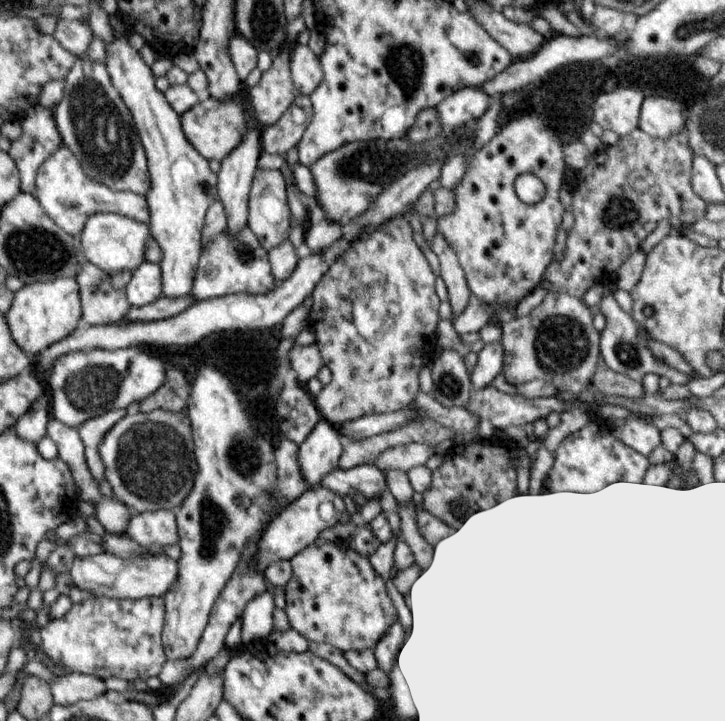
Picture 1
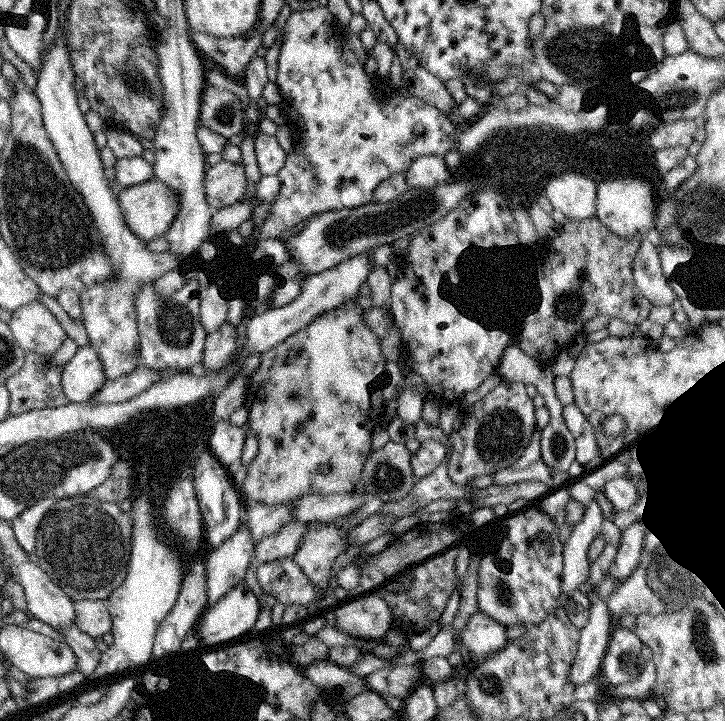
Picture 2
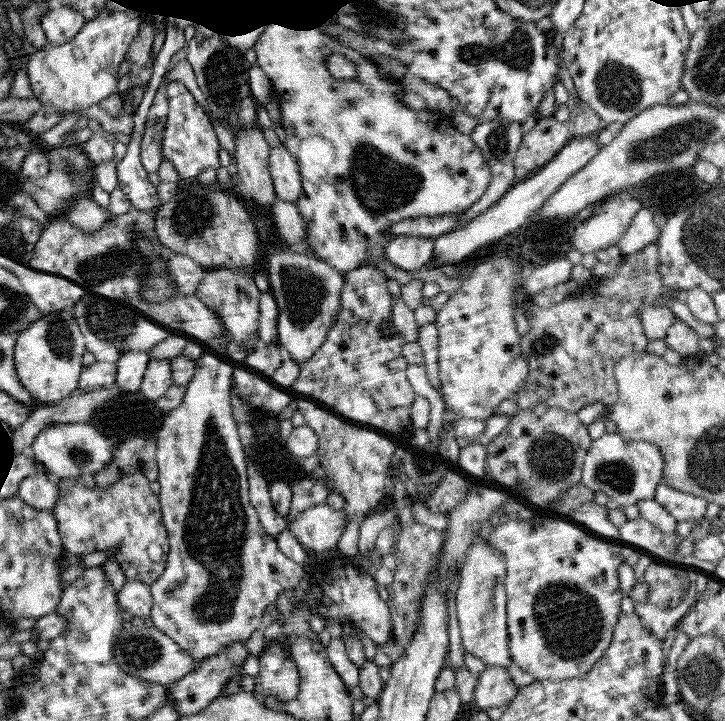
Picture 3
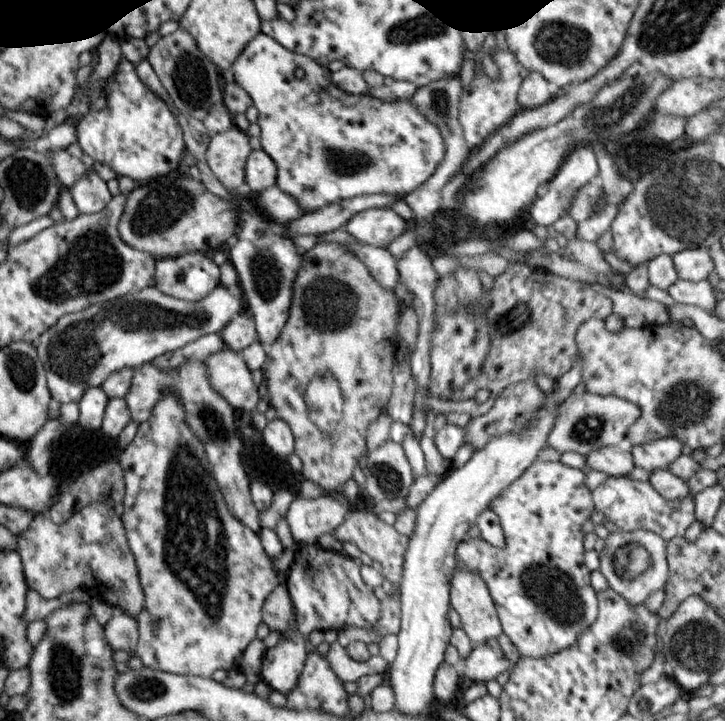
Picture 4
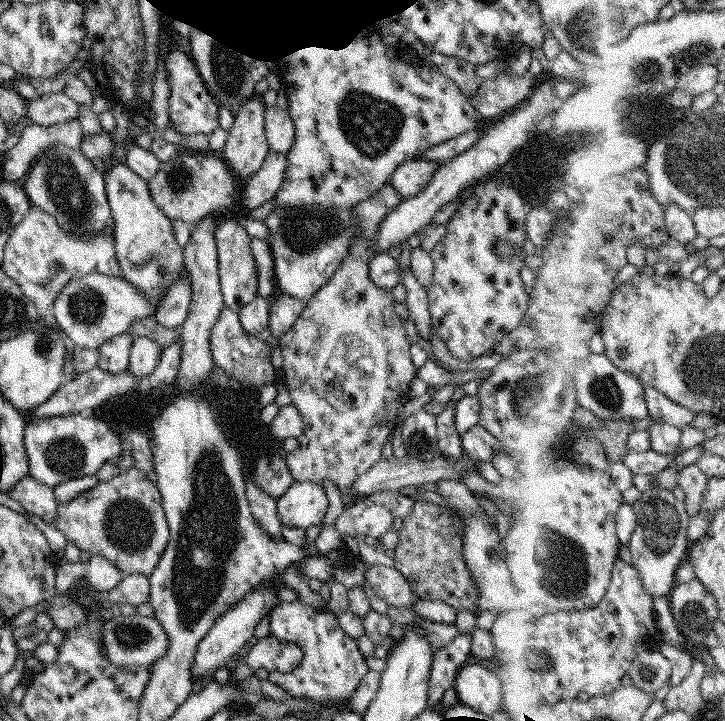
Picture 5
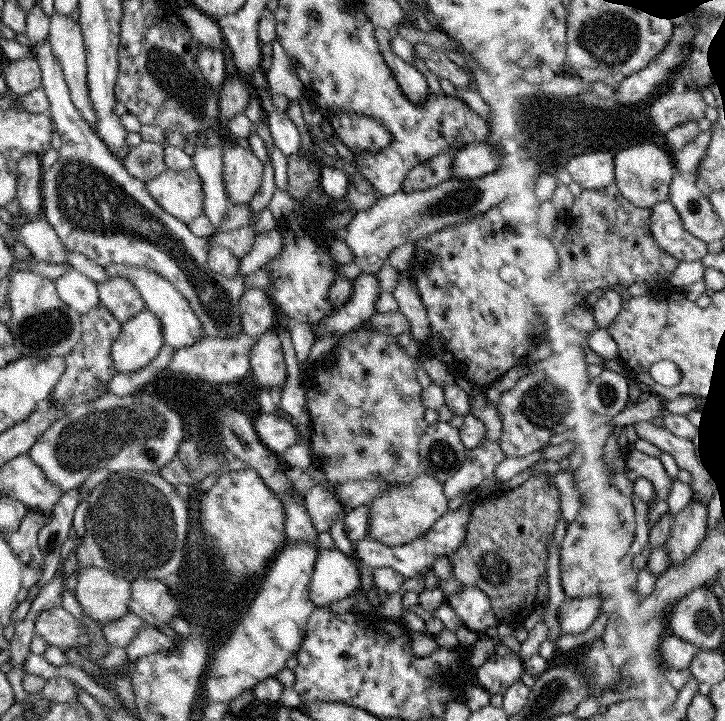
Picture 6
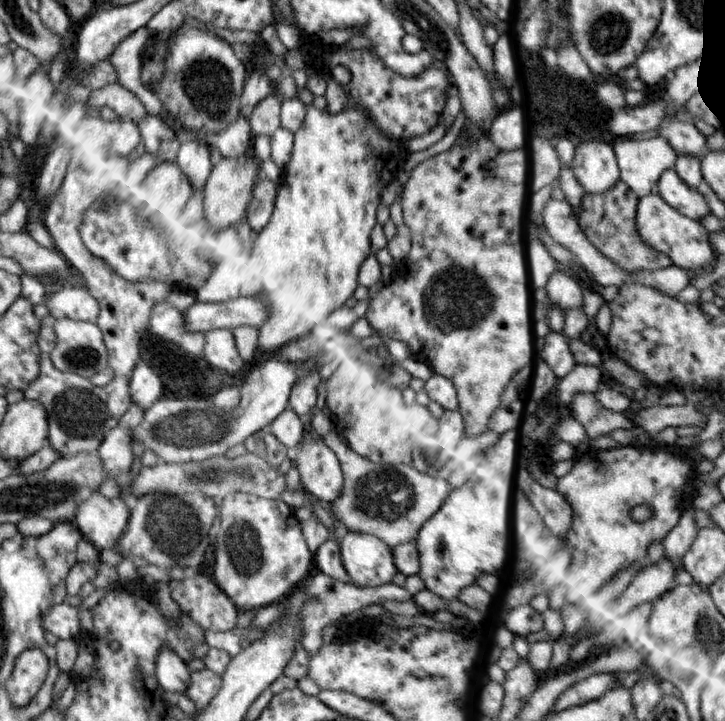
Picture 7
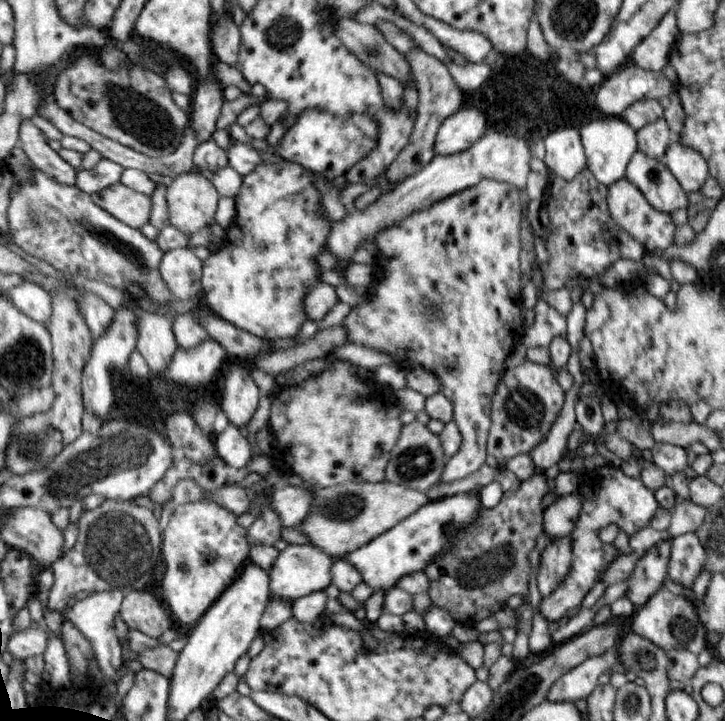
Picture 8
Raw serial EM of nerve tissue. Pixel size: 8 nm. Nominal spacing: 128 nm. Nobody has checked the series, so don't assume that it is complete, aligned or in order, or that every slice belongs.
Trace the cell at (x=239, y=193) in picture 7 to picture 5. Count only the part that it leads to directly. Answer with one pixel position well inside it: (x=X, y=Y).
(x=246, y=151)

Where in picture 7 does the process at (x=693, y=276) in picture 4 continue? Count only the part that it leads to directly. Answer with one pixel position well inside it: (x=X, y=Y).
(x=683, y=198)

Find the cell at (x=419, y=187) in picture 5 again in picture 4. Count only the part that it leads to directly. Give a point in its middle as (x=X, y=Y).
(x=379, y=227)

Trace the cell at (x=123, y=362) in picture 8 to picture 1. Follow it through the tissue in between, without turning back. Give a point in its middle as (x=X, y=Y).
(x=145, y=287)

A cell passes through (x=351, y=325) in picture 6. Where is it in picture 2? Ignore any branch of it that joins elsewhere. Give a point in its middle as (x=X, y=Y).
(x=329, y=290)

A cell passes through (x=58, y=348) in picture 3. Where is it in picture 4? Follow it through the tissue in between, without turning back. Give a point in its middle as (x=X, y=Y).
(x=14, y=391)

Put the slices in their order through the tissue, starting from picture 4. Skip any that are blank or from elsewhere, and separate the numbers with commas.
4, 3, 5, 1, 2, 6, 8, 7

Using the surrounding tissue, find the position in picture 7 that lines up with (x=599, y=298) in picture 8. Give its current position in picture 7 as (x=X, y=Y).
(x=620, y=297)

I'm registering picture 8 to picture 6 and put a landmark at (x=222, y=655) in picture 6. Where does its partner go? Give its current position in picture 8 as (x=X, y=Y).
(x=187, y=657)

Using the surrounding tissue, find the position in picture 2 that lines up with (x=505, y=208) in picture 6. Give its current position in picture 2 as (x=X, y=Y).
(x=482, y=214)

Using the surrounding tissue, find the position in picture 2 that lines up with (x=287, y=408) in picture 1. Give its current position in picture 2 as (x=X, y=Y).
(x=207, y=495)

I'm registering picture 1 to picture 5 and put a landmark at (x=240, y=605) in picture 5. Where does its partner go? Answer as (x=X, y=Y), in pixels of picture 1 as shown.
(x=259, y=540)

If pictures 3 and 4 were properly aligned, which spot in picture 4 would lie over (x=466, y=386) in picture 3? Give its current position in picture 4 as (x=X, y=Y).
(x=445, y=371)

